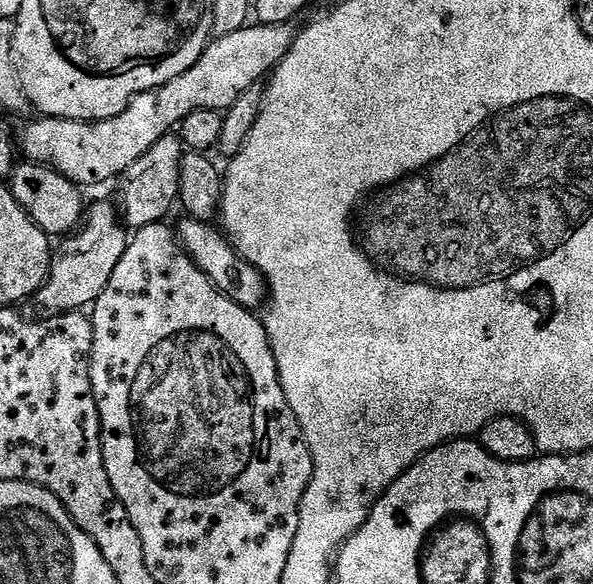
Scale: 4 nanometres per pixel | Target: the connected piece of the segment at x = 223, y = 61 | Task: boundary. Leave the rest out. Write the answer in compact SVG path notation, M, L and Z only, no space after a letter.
M289 22L271 26L247 24L240 32L232 32L223 38L215 37L200 56L200 60L196 60L196 64L192 64L192 68L188 68L188 72L176 76L176 80L168 80L168 84L164 84L160 88L131 98L128 108L124 108L124 112L120 112L108 120L77 122L67 118L39 117L37 119L39 122L32 123L23 132L22 140L20 136L21 153L23 150L29 161L37 162L40 166L52 167L53 170L60 172L68 180L78 183L82 188L98 186L101 182L112 181L113 178L114 181L121 179L122 173L128 168L132 168L132 164L136 164L136 160L140 160L140 156L144 156L144 152L148 152L148 148L152 148L152 144L156 144L164 136L175 133L181 127L182 121L188 116L192 116L192 112L197 110L225 112L238 103L240 96L244 96L244 92L255 89L259 85L258 81L262 77L265 79L281 64L284 56L288 56L292 44L299 36L299 31L293 30L294 28Z

